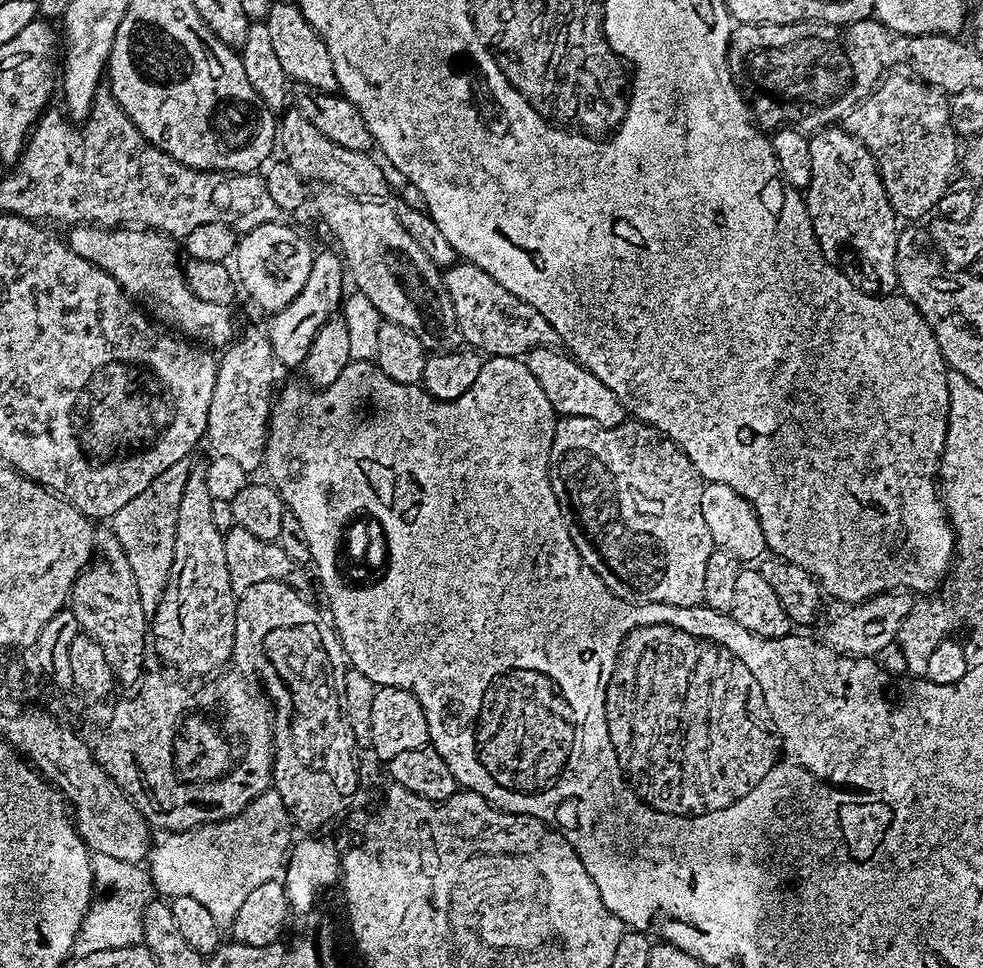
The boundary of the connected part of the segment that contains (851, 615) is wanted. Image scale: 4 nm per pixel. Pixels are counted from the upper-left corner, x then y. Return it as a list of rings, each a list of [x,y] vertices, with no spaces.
[[[908,590],[879,592],[878,595],[871,596],[869,600],[863,600],[861,604],[853,604],[840,610],[844,612],[838,613],[818,633],[818,639],[821,644],[841,656],[879,657],[878,654],[883,648],[891,649],[895,645],[898,630],[902,622],[906,622],[913,603],[913,593]]]

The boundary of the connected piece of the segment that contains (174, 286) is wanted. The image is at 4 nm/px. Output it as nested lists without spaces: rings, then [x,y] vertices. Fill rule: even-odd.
[[[76,226],[69,232],[72,233],[66,236],[66,243],[72,251],[113,276],[129,296],[145,296],[154,307],[164,308],[169,322],[177,328],[175,331],[189,341],[204,346],[224,346],[233,339],[231,311],[210,302],[202,302],[189,290],[181,265],[176,265],[176,248],[172,245],[175,243],[169,237],[143,228]]]

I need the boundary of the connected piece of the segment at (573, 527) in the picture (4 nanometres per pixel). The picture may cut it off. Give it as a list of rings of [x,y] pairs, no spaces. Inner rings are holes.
[[[561,416],[550,446],[548,477],[582,562],[602,578],[614,595],[627,604],[669,604],[679,608],[694,608],[703,601],[706,562],[710,562],[714,550],[706,518],[702,518],[705,481],[674,441],[660,435],[650,424],[625,422],[616,428],[599,428],[590,418]]]

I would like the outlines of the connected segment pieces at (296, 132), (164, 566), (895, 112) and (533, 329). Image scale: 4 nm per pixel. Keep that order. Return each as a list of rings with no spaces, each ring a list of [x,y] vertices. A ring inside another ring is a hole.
[[[291,108],[283,113],[284,117],[279,117],[278,144],[279,147],[284,147],[284,152],[288,155],[285,156],[287,164],[294,166],[304,182],[317,180],[320,186],[327,186],[345,196],[384,198],[388,192],[388,180],[384,177],[383,170],[371,160],[368,152],[350,150],[336,144],[313,121],[311,124],[298,109]]]
[[[190,458],[179,459],[158,474],[150,486],[112,517],[112,530],[119,538],[139,588],[139,598],[145,611],[153,611],[163,597],[165,586],[173,571],[174,538],[176,537],[177,506],[192,472]]]
[[[896,74],[885,75],[861,104],[844,115],[842,127],[871,154],[897,217],[901,221],[920,220],[950,191],[956,168],[958,172],[958,137],[950,122],[945,93],[911,75],[892,75]]]
[[[457,262],[443,273],[443,277],[456,319],[456,331],[459,339],[462,338],[468,343],[465,345],[469,349],[488,358],[524,358],[535,348],[541,347],[542,341],[548,342],[551,341],[548,339],[553,339],[551,324],[546,322],[542,314],[538,314],[534,306],[530,306],[527,300],[520,300],[514,294],[507,292],[502,285],[494,282],[494,278],[490,278],[490,274],[486,274],[478,266],[467,262]]]

